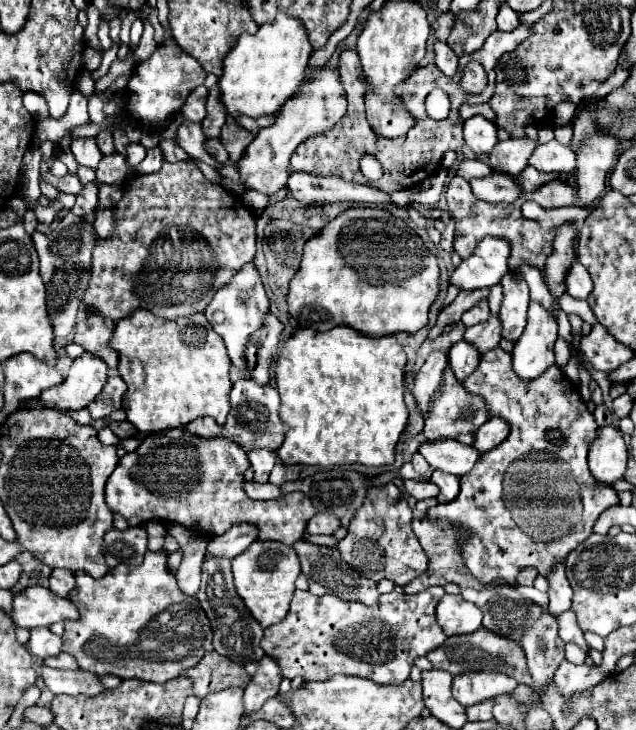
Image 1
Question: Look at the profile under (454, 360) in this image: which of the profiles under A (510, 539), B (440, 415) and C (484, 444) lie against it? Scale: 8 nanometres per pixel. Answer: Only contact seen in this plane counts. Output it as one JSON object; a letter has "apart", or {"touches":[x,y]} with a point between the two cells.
{"A":{"touches":[473,370]},"B":{"touches":[454,375]},"C":"apart"}

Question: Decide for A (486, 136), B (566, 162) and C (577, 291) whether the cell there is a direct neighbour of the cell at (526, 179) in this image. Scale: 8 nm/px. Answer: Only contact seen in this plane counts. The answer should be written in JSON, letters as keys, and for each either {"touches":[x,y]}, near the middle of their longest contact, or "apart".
{"A":"apart","B":{"touches":[543,171]},"C":"apart"}

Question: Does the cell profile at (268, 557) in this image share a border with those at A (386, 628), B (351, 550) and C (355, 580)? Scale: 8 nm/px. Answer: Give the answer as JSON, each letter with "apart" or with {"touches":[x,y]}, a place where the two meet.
{"A":{"touches":[287,612]},"B":"apart","C":{"touches":[297,557]}}

